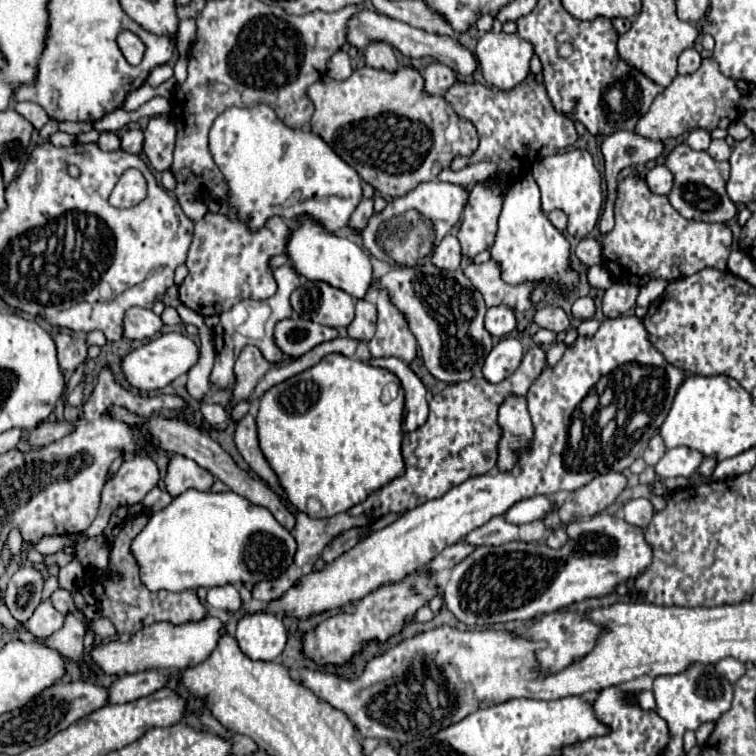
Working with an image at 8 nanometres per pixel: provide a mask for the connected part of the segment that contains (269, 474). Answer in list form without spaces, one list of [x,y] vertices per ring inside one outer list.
[[[244,414],[238,422],[236,422],[236,430],[234,430],[234,442],[236,442],[236,448],[238,448],[238,452],[242,454],[242,458],[246,460],[246,464],[266,482],[266,484],[270,484],[276,492],[278,492],[278,496],[282,496],[284,500],[286,500],[286,496],[284,496],[284,492],[282,492],[282,488],[280,488],[280,484],[278,484],[278,480],[276,480],[276,474],[272,472],[272,468],[268,466],[268,462],[266,462],[266,458],[264,458],[264,454],[260,452],[260,446],[258,446],[258,432],[256,432],[256,422],[254,422],[254,416],[252,414]]]

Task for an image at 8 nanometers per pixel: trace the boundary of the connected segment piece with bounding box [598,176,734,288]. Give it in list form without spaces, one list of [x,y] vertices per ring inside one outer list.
[[[628,176],[622,182],[618,182],[618,198],[616,198],[614,212],[616,212],[616,224],[614,224],[612,232],[598,236],[598,240],[602,244],[602,264],[610,272],[614,282],[634,284],[634,286],[642,288],[650,280],[662,278],[662,280],[672,282],[680,276],[692,276],[706,266],[726,270],[726,262],[728,262],[732,242],[734,242],[730,228],[726,224],[706,224],[706,222],[682,218],[672,208],[668,196],[658,196],[658,194],[650,192],[644,178]]]

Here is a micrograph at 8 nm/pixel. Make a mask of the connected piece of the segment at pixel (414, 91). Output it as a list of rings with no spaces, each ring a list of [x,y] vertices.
[[[364,66],[364,68],[356,68],[356,70],[352,72],[352,76],[350,76],[348,80],[342,80],[342,82],[324,76],[324,78],[320,78],[318,82],[314,82],[312,86],[308,86],[308,98],[310,98],[312,104],[314,104],[314,114],[312,114],[312,120],[310,120],[310,130],[312,130],[314,134],[318,134],[348,166],[352,166],[352,168],[360,174],[360,178],[362,178],[364,182],[368,182],[370,186],[374,186],[384,198],[398,198],[398,196],[404,196],[406,192],[410,192],[412,188],[416,188],[420,182],[436,180],[438,172],[440,172],[442,168],[448,168],[448,164],[450,164],[456,156],[470,156],[470,154],[474,154],[474,150],[478,148],[478,134],[476,134],[474,124],[472,124],[470,120],[458,118],[456,112],[450,108],[450,104],[448,104],[442,96],[428,96],[428,94],[424,94],[424,80],[422,80],[422,76],[420,76],[420,72],[418,72],[416,68],[398,68],[394,74],[390,74],[390,72],[384,72],[384,70],[376,70],[376,68]]]

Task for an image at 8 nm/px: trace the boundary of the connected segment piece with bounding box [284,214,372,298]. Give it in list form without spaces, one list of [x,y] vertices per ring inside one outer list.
[[[304,214],[296,218],[296,228],[288,236],[284,254],[292,262],[292,270],[308,280],[322,280],[334,288],[342,288],[354,298],[364,298],[372,284],[370,256],[352,240],[328,232],[316,218]]]

